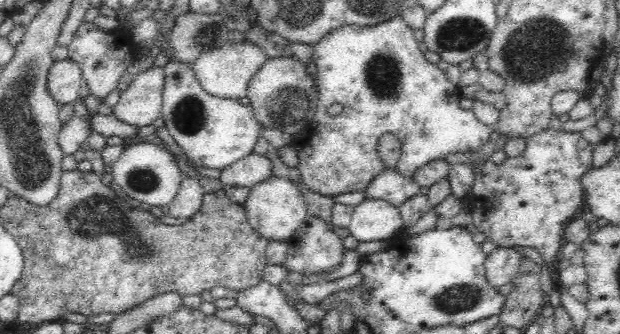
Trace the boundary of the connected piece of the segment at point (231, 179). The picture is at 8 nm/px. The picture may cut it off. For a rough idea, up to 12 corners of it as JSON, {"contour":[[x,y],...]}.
{"contour":[[251,153],[222,170],[225,186],[251,188],[273,176],[271,161]]}

